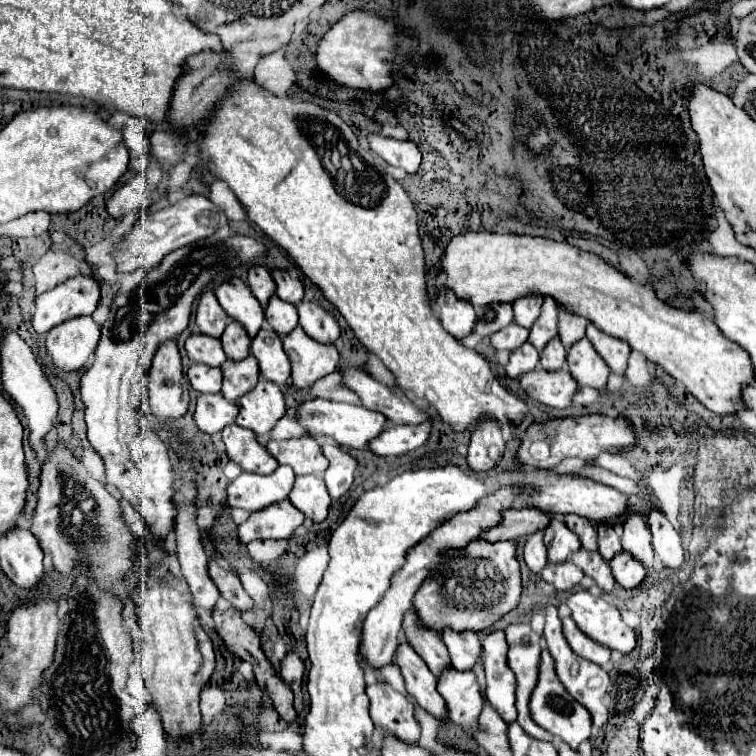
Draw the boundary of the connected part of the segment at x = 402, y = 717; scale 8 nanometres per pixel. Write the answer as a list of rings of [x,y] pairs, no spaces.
[[[375,682],[367,686],[367,696],[371,702],[371,718],[377,728],[395,734],[403,742],[417,744],[421,728],[415,720],[413,704],[405,694],[393,690],[387,682]]]

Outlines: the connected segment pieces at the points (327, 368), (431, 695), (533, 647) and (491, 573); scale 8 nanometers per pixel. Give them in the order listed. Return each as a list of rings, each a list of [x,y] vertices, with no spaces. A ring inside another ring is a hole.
[[[301,326],[283,338],[283,348],[291,360],[293,386],[299,390],[313,386],[315,380],[337,370],[337,348],[333,344],[317,344]]]
[[[401,642],[397,646],[395,662],[401,668],[401,674],[405,678],[405,688],[415,698],[415,702],[421,708],[425,708],[429,714],[445,718],[447,708],[441,694],[437,692],[437,678],[433,676],[433,672],[429,672],[427,664],[409,646],[409,642]]]
[[[511,624],[505,628],[505,634],[509,644],[509,666],[517,676],[517,710],[519,710],[517,722],[529,736],[551,742],[553,736],[541,726],[537,726],[529,712],[529,698],[539,680],[539,664],[541,664],[539,638],[541,636],[535,634],[529,624]]]
[[[473,540],[461,550],[447,552],[415,594],[413,606],[421,616],[421,624],[437,632],[445,626],[457,632],[481,632],[513,610],[519,604],[521,594],[521,574],[515,548],[515,540],[495,544]]]

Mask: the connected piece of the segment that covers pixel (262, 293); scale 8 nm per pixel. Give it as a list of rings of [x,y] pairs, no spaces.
[[[255,266],[255,268],[249,270],[247,280],[249,280],[249,288],[251,288],[253,296],[255,296],[255,298],[263,304],[263,308],[265,308],[265,304],[269,302],[269,296],[275,294],[275,284],[273,284],[273,278],[271,278],[269,270],[263,268],[263,266]]]

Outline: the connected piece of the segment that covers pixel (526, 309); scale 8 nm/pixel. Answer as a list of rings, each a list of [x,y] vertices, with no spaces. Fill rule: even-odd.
[[[521,298],[517,302],[513,302],[513,314],[515,314],[515,324],[523,326],[523,328],[531,328],[533,322],[539,316],[543,298]]]

